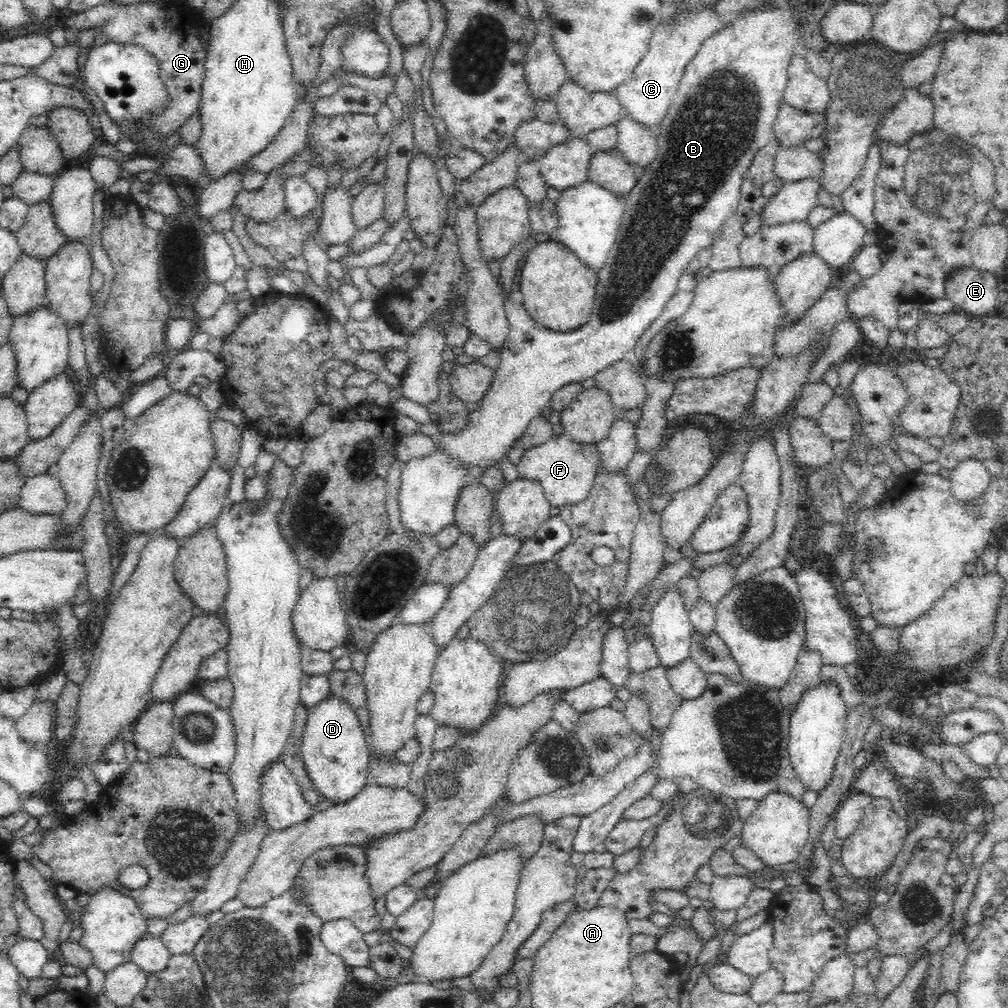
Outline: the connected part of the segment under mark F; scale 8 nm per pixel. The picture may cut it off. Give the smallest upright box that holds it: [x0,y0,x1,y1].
[517,433,599,507]

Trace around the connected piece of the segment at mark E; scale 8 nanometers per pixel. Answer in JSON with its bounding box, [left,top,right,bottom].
[945,267,999,316]

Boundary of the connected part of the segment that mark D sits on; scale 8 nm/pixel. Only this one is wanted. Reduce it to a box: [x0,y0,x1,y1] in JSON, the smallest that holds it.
[301,694,372,804]

